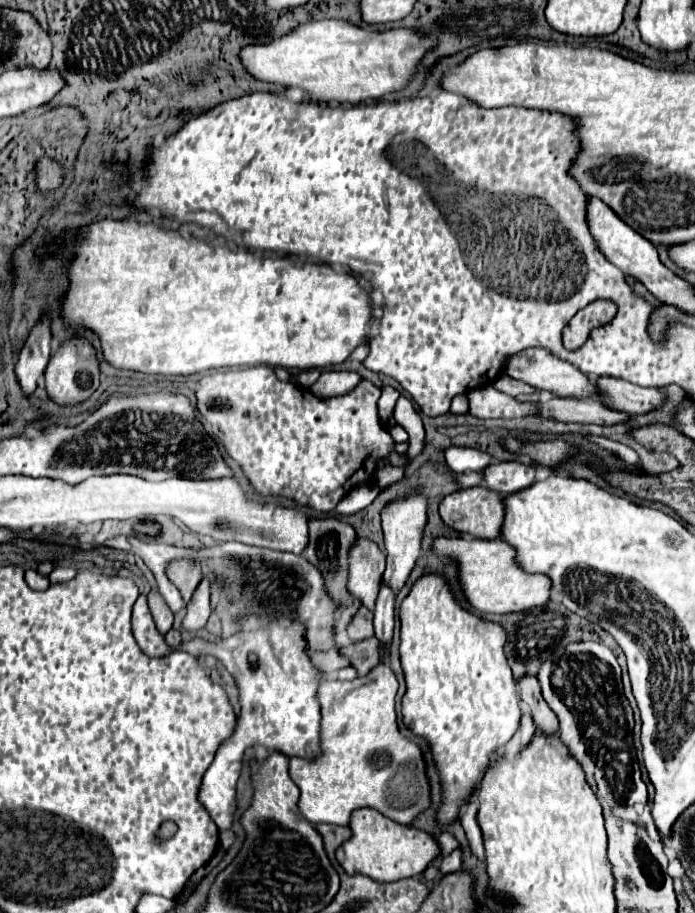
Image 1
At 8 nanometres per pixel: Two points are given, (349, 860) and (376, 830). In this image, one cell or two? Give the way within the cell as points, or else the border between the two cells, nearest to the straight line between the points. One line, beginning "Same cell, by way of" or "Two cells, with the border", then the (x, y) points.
Same cell, by way of (371, 853)

